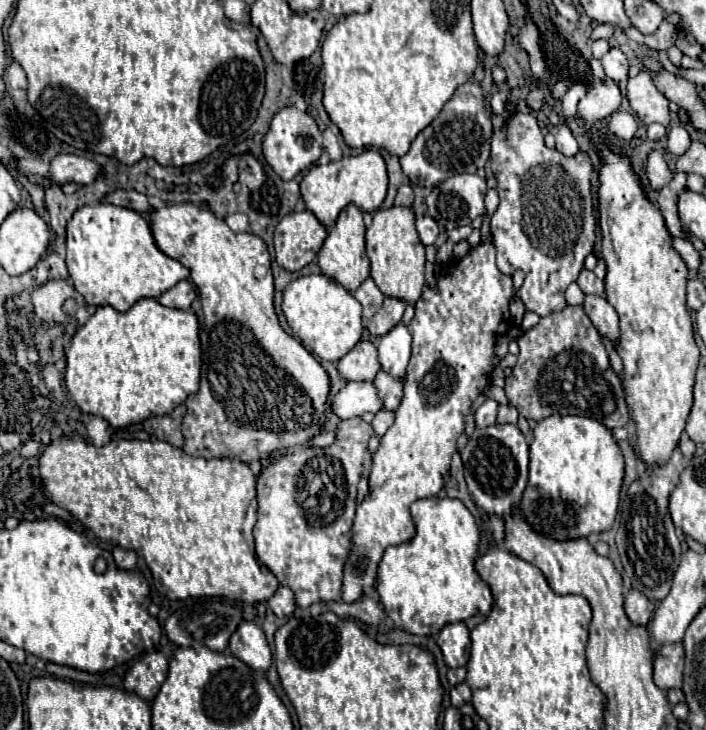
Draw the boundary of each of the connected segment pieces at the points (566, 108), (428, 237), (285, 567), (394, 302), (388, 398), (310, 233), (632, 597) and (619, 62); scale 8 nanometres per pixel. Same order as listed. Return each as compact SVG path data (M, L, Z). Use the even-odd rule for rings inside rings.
M582 83L574 84L562 99L562 115L565 118L574 117L577 114L577 105L582 97L584 97L591 85L583 85Z
M425 215L425 217L417 217L415 219L415 227L417 227L417 233L419 233L419 239L423 241L423 245L433 245L437 235L439 235L439 227L437 223Z
M361 417L345 419L337 425L337 437L327 447L295 449L289 455L275 459L267 471L257 479L257 523L253 527L255 551L263 565L279 579L281 585L293 589L297 605L307 607L317 601L341 601L341 583L345 559L351 553L351 525L355 517L355 497L361 471L371 465L367 441L371 425Z
M385 299L383 307L367 321L367 329L373 337L381 337L385 333L389 333L403 317L405 311L405 303L399 299Z
M379 371L373 385L377 389L381 403L383 403L383 409L395 411L399 407L401 397L403 397L403 381L395 381L393 377L387 377L387 373Z
M311 211L289 213L275 227L275 261L287 271L301 271L317 257L325 237L327 229Z
M635 589L629 591L629 595L625 597L625 613L633 625L647 627L653 615L653 609L655 609L653 601L643 597L643 593L635 593Z
M609 49L607 55L603 55L601 63L603 63L603 69L605 69L607 77L611 77L611 79L613 79L615 83L619 83L619 85L625 85L629 61L627 61L627 57L621 53L621 49Z

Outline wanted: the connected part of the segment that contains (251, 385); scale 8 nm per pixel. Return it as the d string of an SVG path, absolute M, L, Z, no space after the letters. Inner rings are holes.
M169 203L169 205L163 205L159 209L153 209L149 213L149 225L151 225L151 233L153 233L153 239L157 243L157 247L177 259L179 263L183 263L185 267L189 267L190 275L189 282L193 283L193 287L199 291L199 297L194 300L191 308L197 315L202 315L203 305L203 327L201 328L201 351L203 351L203 365L201 365L201 385L199 385L199 393L195 393L193 397L189 397L185 401L187 405L187 417L183 421L183 437L185 437L185 447L183 451L193 455L193 457L205 457L205 459L213 459L213 457L219 457L219 459L225 459L225 457L235 457L235 459L241 459L241 461L263 461L267 459L273 451L283 451L283 449L289 449L297 443L305 443L307 439L311 439L315 433L321 431L321 425L323 425L323 407L325 407L325 399L327 399L327 393L329 393L329 377L325 373L325 369L319 365L319 361L299 343L295 341L293 337L289 337L281 325L279 325L279 319L275 315L275 309L273 309L273 275L271 275L271 257L269 257L269 251L267 251L267 245L263 243L263 239L259 239L257 235L253 233L233 233L227 223L217 217L211 209L207 207L199 207L199 205L193 205L193 203Z

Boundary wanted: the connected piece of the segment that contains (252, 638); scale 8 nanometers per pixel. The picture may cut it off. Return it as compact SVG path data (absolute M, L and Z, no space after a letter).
M243 621L239 629L229 639L229 649L251 669L267 671L271 665L271 649L267 645L265 633L253 621Z

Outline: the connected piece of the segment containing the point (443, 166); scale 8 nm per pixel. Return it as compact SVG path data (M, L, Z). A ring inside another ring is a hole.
M469 81L455 91L453 99L447 101L439 117L423 133L417 135L417 139L411 143L409 153L403 155L399 161L403 173L411 179L413 185L435 187L439 181L445 181L451 175L477 173L477 169L487 163L489 151L491 151L491 117L483 103L481 85Z

